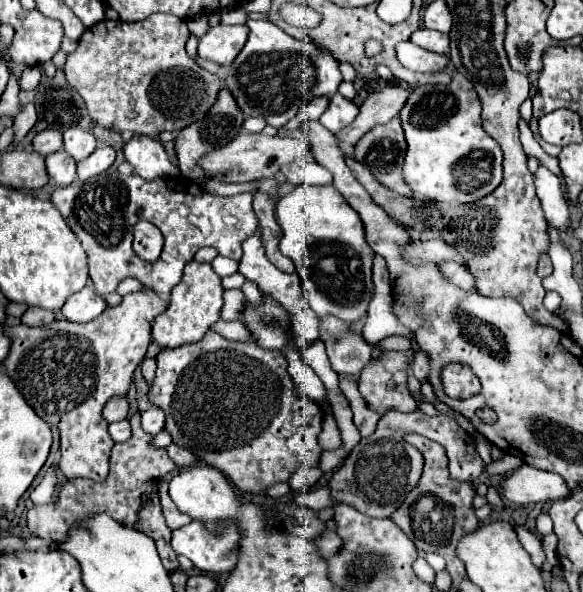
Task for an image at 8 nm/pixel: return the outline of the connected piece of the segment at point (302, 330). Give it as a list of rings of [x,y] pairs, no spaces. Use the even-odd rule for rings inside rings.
[[[260,231],[254,233],[250,239],[246,239],[244,245],[242,245],[242,249],[244,249],[244,255],[242,255],[242,259],[240,259],[240,269],[238,269],[242,274],[236,273],[232,276],[222,278],[224,290],[241,289],[241,284],[244,284],[246,279],[248,279],[248,281],[254,281],[254,283],[260,287],[260,291],[272,295],[280,305],[284,305],[284,309],[288,309],[288,313],[290,313],[290,317],[292,317],[294,343],[296,343],[300,349],[306,349],[306,347],[310,347],[312,343],[320,341],[318,317],[316,317],[316,313],[312,311],[312,307],[308,305],[308,299],[304,297],[304,289],[302,289],[302,285],[300,285],[300,277],[298,277],[298,275],[282,273],[280,269],[276,269],[276,267],[266,259],[264,247],[262,247],[262,243],[260,243]]]

